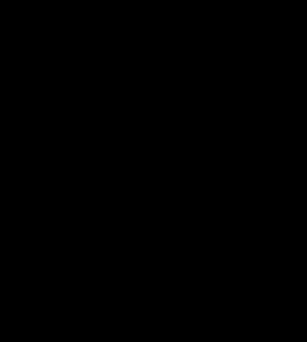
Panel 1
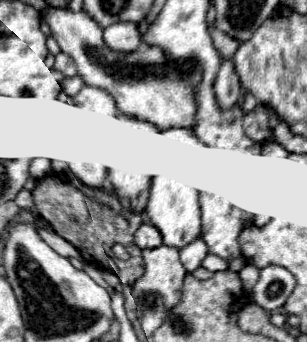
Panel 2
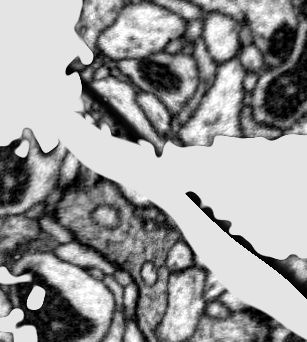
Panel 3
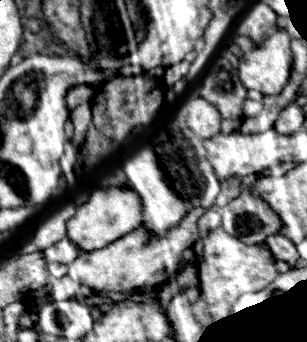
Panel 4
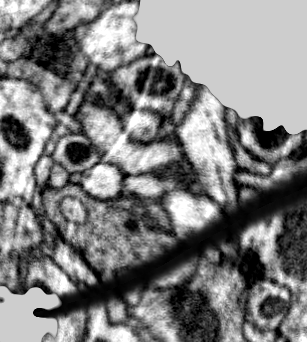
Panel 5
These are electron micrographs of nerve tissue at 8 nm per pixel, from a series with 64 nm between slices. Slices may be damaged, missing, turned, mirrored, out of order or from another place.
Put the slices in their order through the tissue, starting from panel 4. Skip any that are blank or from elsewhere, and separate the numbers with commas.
4, 2, 3, 5

